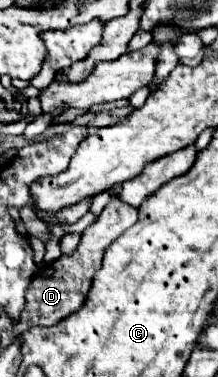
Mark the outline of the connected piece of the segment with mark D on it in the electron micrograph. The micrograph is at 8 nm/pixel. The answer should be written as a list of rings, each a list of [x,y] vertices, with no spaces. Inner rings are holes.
[[[118,195],[112,197],[112,201],[104,207],[98,221],[82,233],[82,239],[80,239],[76,251],[72,255],[64,255],[58,261],[50,263],[52,265],[50,269],[40,269],[36,273],[36,277],[32,279],[32,283],[26,291],[26,307],[24,307],[22,317],[16,325],[16,335],[24,333],[34,325],[56,325],[58,321],[62,321],[70,313],[78,311],[86,299],[90,285],[92,285],[94,273],[102,265],[102,257],[104,257],[106,247],[112,241],[116,241],[116,237],[120,237],[126,229],[130,229],[136,223],[136,219],[138,219],[138,209],[134,209],[132,205],[126,205],[124,201],[118,201]],[[54,265],[70,265],[70,269],[68,267],[54,267]]]

